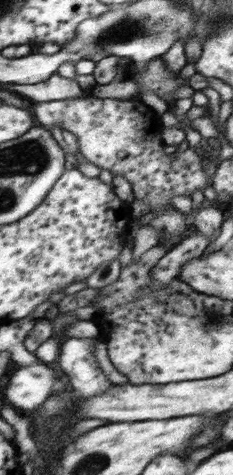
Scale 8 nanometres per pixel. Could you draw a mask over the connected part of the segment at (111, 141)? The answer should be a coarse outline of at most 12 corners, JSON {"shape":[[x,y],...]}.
{"shape":[[153,59],[130,99],[33,104],[39,125],[78,137],[151,211],[209,185],[200,151],[164,152],[141,94],[175,99],[181,71]]}

